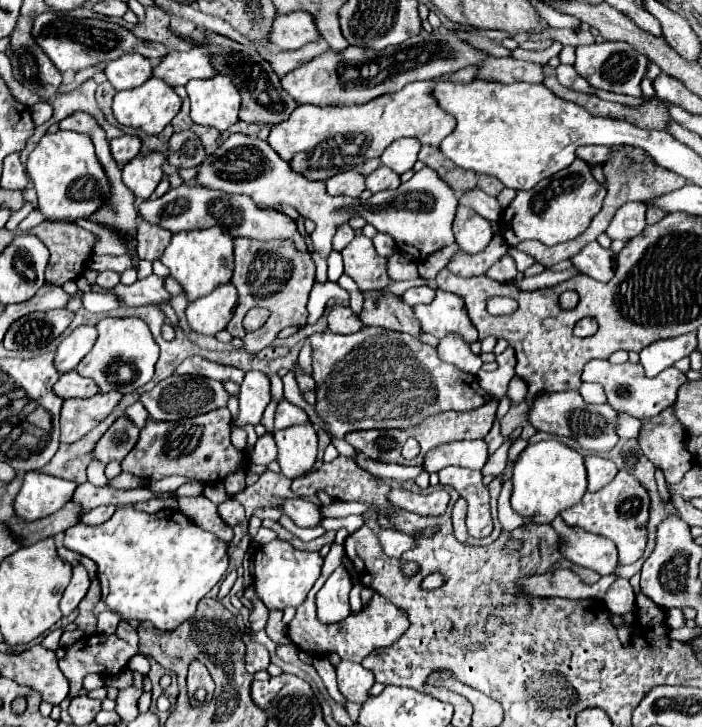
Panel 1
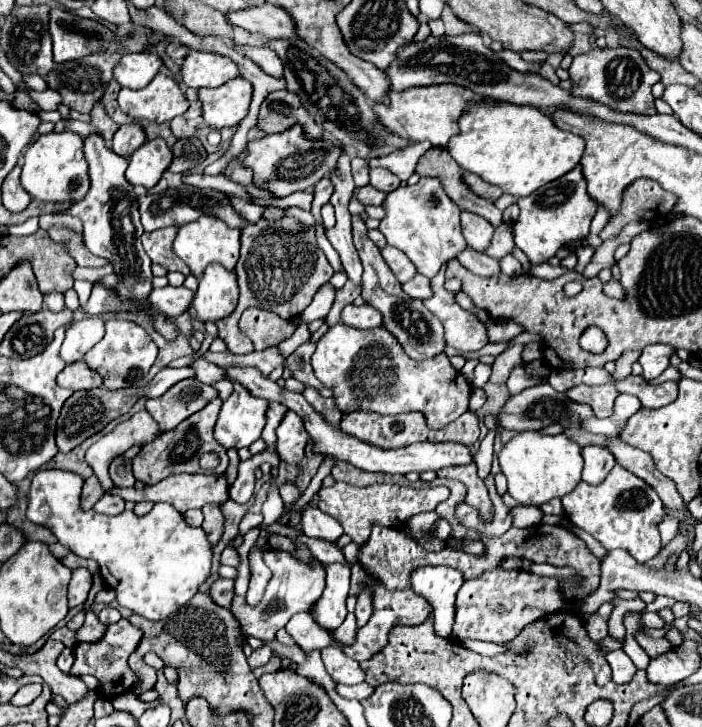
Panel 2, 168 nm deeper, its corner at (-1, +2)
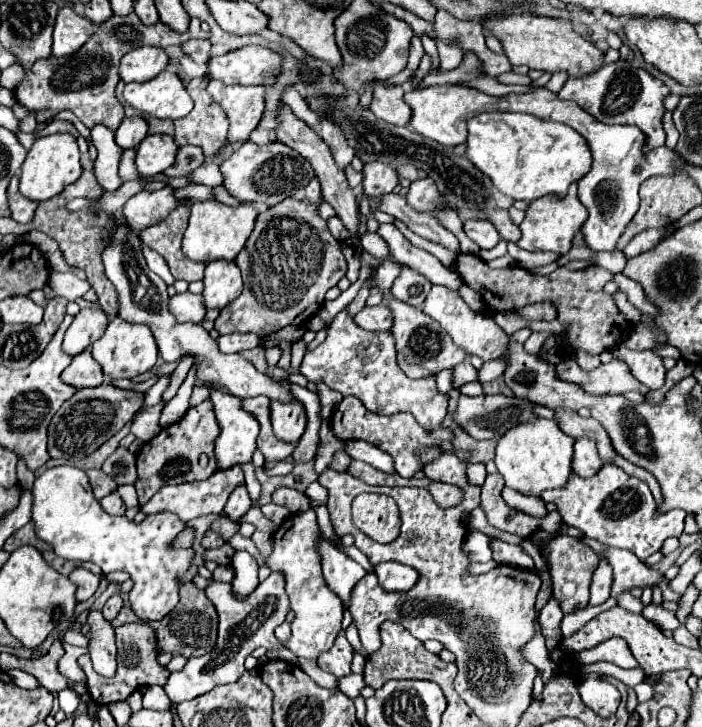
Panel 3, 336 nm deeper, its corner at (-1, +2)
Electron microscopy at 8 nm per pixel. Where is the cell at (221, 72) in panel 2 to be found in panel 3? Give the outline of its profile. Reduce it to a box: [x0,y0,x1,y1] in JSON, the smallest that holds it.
[209,46,281,84]

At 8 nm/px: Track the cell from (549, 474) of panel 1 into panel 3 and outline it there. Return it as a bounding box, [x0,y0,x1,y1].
[495,418,575,496]

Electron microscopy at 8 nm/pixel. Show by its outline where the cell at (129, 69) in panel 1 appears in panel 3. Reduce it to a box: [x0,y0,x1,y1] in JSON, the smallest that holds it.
[119,46,169,82]

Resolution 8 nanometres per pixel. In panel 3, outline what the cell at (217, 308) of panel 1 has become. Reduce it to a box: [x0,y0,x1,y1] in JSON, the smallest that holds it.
[205,260,243,308]

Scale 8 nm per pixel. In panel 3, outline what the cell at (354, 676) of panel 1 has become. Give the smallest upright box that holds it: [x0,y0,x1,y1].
[317,632,353,678]

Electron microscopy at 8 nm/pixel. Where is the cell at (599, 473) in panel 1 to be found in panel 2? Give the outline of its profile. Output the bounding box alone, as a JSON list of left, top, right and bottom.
[581,446,617,484]

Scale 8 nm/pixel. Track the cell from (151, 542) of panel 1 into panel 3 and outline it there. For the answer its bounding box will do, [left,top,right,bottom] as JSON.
[33,466,193,620]

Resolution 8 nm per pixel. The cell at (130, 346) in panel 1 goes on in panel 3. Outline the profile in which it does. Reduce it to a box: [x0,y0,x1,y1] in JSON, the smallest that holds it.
[91,316,157,382]

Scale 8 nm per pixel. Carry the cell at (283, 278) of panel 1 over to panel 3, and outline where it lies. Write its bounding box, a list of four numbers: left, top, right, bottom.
[215,198,347,338]

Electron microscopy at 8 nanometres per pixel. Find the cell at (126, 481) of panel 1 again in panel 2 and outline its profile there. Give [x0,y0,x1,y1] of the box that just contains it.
[109,456,135,486]

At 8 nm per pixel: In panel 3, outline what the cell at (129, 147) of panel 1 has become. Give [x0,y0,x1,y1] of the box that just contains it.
[115,116,149,150]

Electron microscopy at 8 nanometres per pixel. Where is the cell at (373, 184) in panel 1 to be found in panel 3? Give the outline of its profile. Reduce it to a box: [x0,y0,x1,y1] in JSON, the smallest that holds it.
[363,162,397,196]

